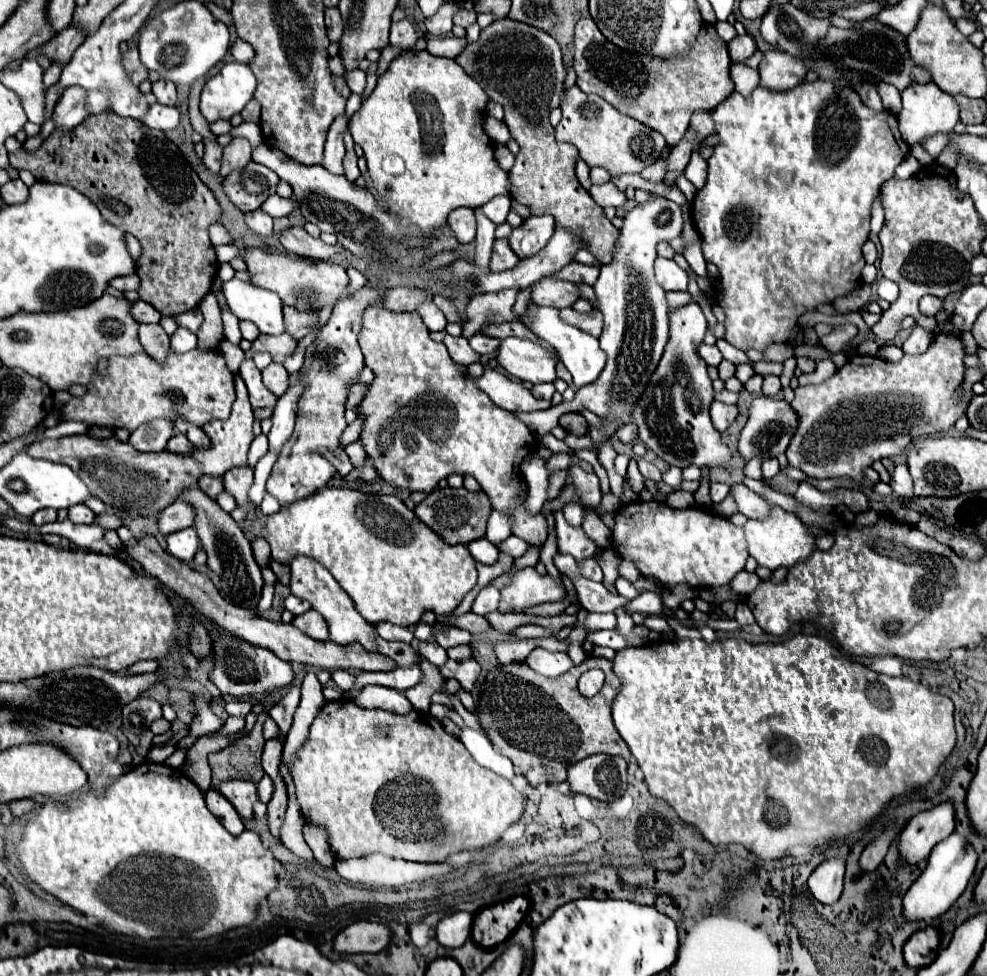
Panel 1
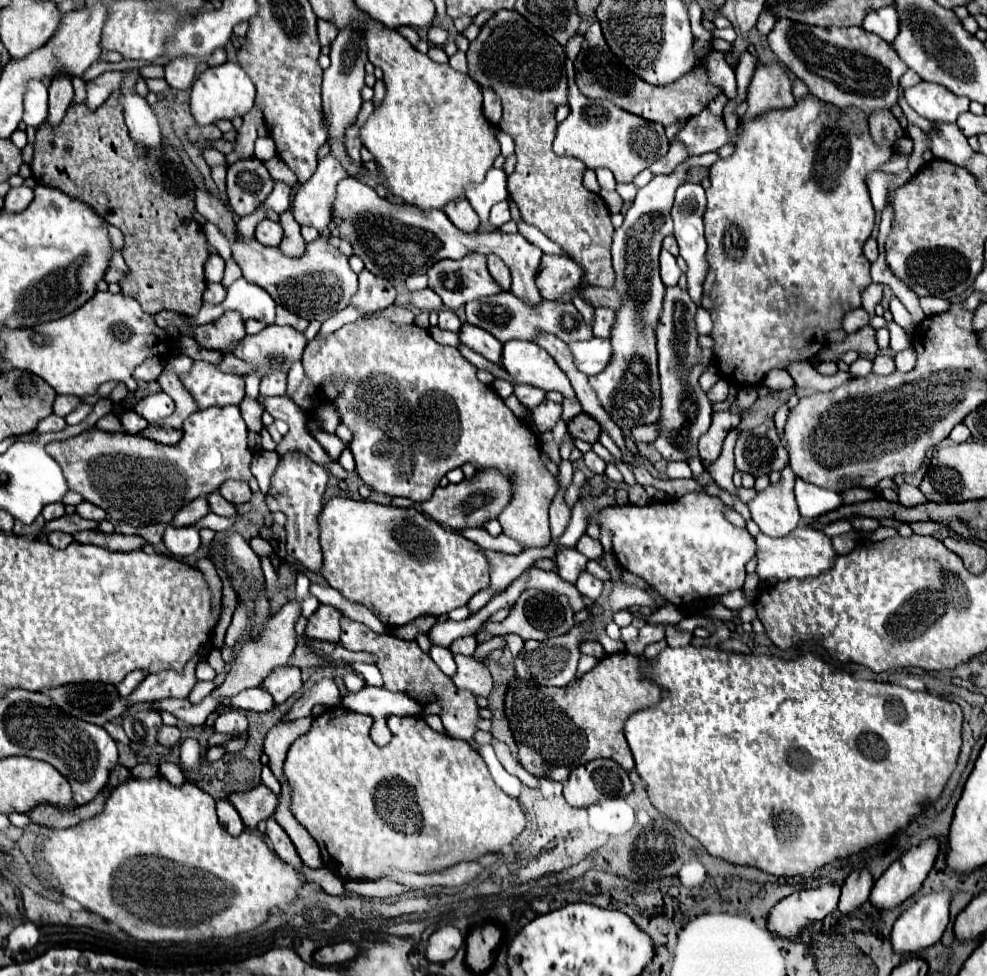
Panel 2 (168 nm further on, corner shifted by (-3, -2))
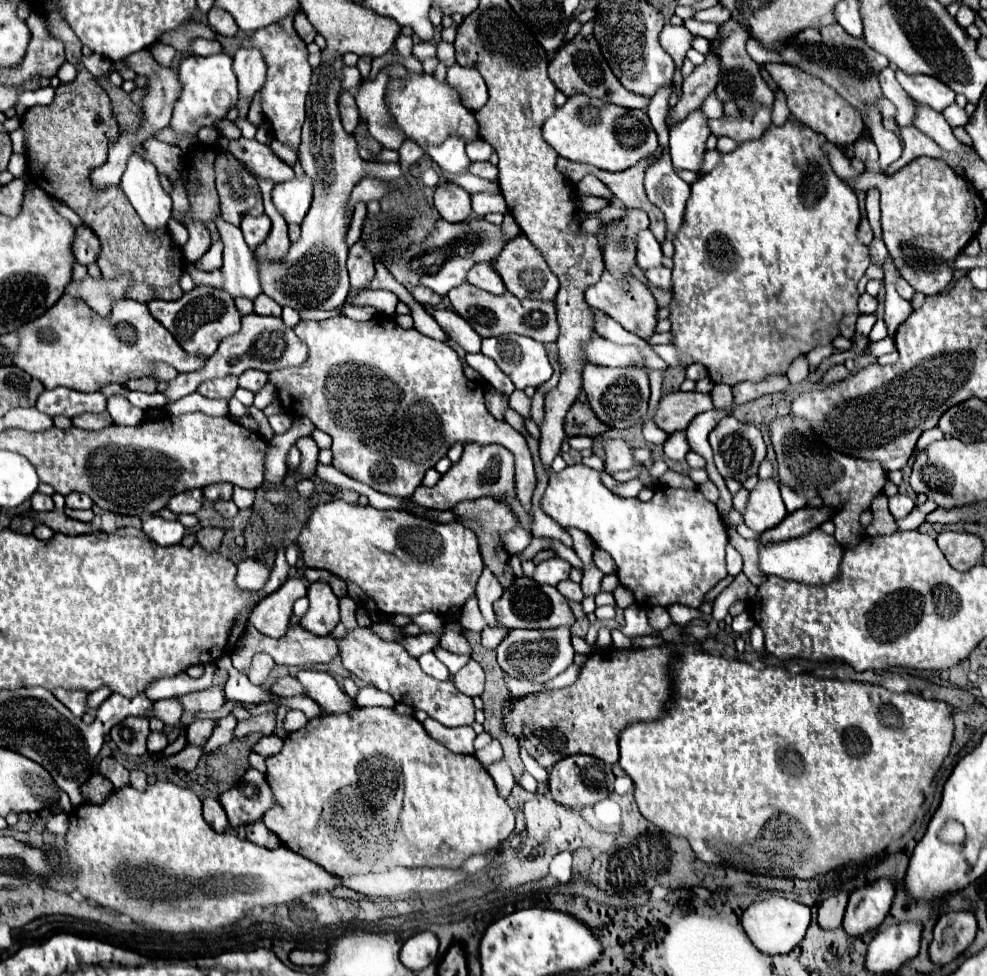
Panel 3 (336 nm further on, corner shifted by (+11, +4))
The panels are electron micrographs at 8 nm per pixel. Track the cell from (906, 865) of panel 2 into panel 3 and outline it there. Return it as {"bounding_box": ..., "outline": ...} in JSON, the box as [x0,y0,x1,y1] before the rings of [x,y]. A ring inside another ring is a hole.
{"bounding_box":[844,878,896,936],"outline":[[[878,878],[872,884],[864,884],[850,894],[844,930],[850,936],[862,936],[868,930],[878,928],[890,912],[892,900],[896,896],[896,882],[892,878]]]}

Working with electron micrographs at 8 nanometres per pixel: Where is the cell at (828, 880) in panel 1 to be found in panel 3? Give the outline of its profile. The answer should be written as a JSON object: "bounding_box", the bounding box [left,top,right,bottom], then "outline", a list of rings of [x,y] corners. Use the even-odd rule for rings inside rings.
{"bounding_box":[742,894,810,954],"outline":[[[778,894],[766,898],[766,900],[760,900],[756,904],[750,904],[742,914],[742,926],[748,934],[748,938],[756,944],[758,950],[762,950],[766,954],[790,952],[804,938],[808,924],[810,924],[810,906],[788,900]]]}

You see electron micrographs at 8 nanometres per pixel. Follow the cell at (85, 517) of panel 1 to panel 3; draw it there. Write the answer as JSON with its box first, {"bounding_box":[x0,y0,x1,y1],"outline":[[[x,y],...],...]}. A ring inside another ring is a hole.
{"bounding_box":[66,492,92,510],"outline":[[[72,492],[72,494],[66,496],[66,506],[68,508],[78,508],[78,510],[88,510],[88,508],[92,508],[92,500],[84,494]]]}

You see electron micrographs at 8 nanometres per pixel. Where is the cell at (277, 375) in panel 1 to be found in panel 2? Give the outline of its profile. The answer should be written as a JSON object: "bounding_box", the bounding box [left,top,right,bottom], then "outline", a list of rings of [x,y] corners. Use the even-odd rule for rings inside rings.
{"bounding_box":[260,372,286,396],"outline":[[[272,372],[260,382],[260,396],[284,396],[286,394],[286,374]]]}

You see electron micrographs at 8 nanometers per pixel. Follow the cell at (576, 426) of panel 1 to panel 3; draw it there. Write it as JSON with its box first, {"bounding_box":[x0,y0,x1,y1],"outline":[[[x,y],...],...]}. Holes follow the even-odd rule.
{"bounding_box":[564,402,609,438],"outline":[[[574,402],[566,414],[564,430],[566,430],[568,438],[572,438],[572,436],[592,436],[594,438],[594,436],[604,434],[609,427],[596,418],[596,414],[592,412],[592,408],[588,404]]]}

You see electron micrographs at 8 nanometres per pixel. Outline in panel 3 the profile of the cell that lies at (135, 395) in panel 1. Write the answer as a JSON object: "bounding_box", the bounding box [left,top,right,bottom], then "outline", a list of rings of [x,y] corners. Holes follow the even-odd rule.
{"bounding_box":[198,376,238,398],"outline":[[[236,376],[212,378],[212,380],[206,380],[198,386],[198,394],[206,396],[206,398],[230,398],[230,396],[234,396],[236,388],[238,388]]]}

